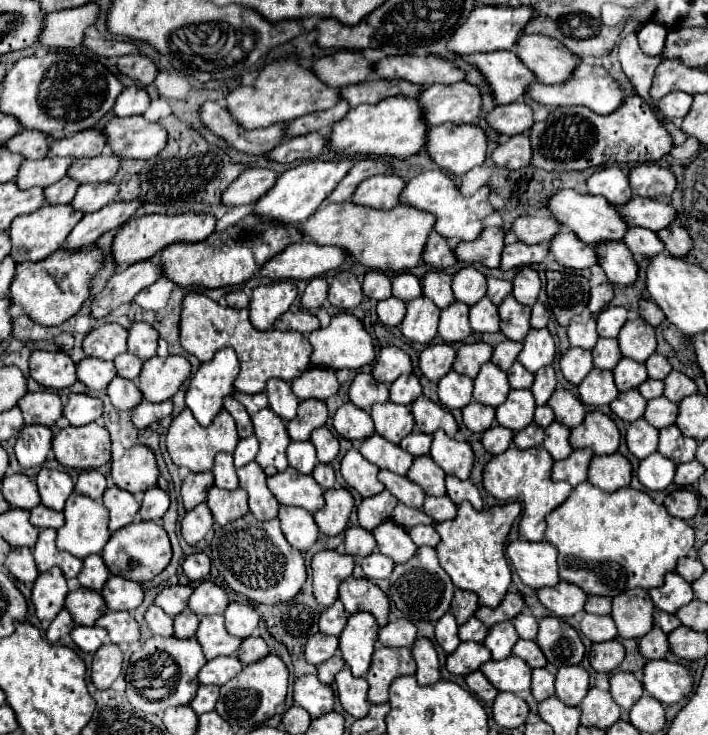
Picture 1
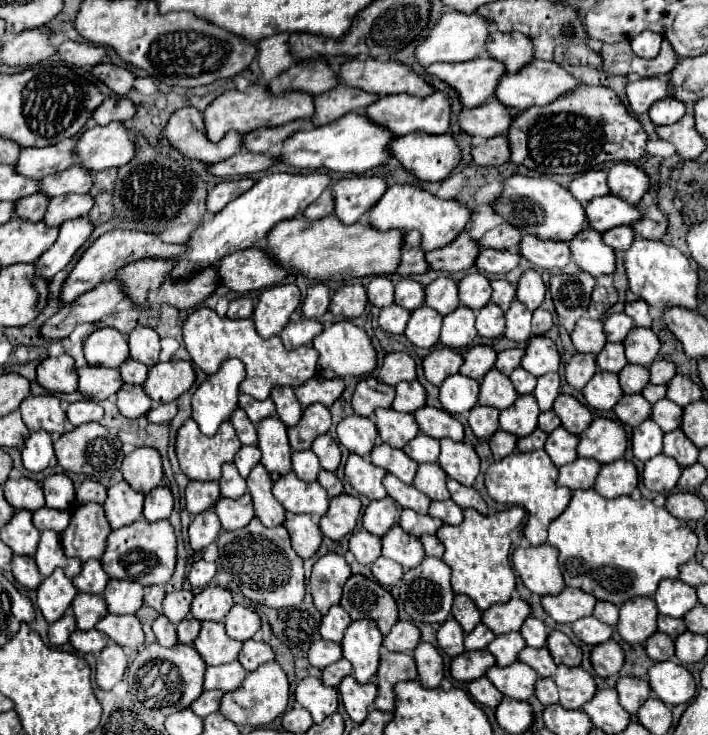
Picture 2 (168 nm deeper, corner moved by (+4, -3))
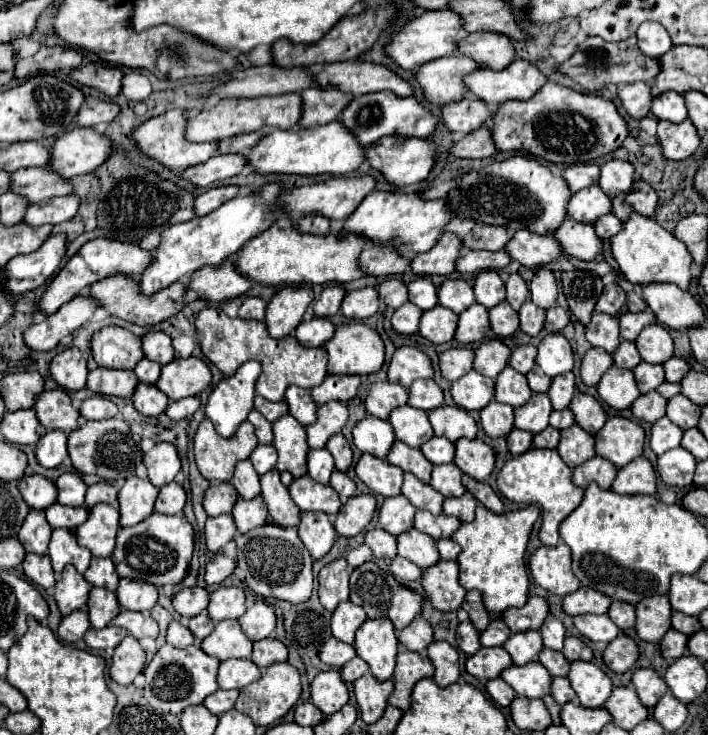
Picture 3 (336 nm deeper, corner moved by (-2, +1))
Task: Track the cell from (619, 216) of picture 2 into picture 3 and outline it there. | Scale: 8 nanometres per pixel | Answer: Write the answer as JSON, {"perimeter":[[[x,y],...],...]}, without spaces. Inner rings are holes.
{"perimeter":[[[597,186],[585,188],[573,194],[569,200],[569,216],[573,216],[577,222],[595,224],[601,216],[607,216],[611,212],[613,212],[611,198]]]}

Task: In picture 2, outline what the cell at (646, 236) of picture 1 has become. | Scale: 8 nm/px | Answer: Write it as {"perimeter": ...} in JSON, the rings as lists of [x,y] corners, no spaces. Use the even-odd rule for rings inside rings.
{"perimeter":[[[629,226],[611,228],[611,232],[603,232],[603,242],[609,244],[613,250],[627,250],[635,240],[635,232]]]}

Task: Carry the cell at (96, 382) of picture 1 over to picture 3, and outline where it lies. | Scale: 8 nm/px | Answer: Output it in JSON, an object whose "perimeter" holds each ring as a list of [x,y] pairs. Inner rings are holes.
{"perimeter":[[[95,368],[87,376],[87,388],[95,394],[103,396],[123,396],[129,398],[135,392],[137,376],[133,370],[109,370],[109,368]]]}

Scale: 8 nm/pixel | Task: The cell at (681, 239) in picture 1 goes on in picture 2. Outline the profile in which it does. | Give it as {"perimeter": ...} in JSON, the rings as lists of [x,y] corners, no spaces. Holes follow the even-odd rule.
{"perimeter":[[[639,202],[639,204],[635,204],[635,208],[639,208],[639,212],[643,212],[643,220],[639,220],[639,224],[631,224],[635,234],[645,240],[663,240],[665,232],[667,232],[665,214],[655,204],[645,206]]]}

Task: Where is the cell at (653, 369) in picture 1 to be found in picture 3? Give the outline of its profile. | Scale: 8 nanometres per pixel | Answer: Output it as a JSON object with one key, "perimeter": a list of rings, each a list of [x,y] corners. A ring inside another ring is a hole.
{"perimeter":[[[669,358],[665,364],[665,380],[667,382],[681,382],[683,376],[689,372],[689,364],[683,358]]]}

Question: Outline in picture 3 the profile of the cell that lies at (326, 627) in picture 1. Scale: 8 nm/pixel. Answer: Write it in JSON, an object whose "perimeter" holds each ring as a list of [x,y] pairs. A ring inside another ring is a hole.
{"perimeter":[[[343,602],[335,608],[331,616],[331,632],[337,640],[353,644],[357,628],[367,620],[361,606],[355,606],[353,602]]]}

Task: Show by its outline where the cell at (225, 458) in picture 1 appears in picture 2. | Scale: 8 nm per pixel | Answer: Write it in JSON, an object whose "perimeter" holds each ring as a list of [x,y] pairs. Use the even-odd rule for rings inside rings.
{"perimeter":[[[225,464],[223,466],[223,476],[221,476],[219,484],[221,484],[221,496],[225,496],[225,498],[235,498],[237,500],[247,492],[245,478],[239,476],[235,464]]]}

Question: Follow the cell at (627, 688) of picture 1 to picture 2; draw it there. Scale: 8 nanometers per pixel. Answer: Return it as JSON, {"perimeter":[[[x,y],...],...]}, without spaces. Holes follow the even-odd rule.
{"perimeter":[[[625,676],[617,680],[617,694],[619,694],[619,704],[629,714],[635,714],[643,706],[643,702],[651,696],[651,686],[643,678]]]}

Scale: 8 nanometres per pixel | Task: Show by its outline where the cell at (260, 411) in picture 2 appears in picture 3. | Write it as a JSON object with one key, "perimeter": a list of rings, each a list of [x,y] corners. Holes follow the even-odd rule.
{"perimeter":[[[255,396],[255,410],[259,410],[269,422],[275,422],[277,418],[281,418],[283,414],[287,414],[287,402],[281,400],[281,402],[269,402],[261,396]]]}

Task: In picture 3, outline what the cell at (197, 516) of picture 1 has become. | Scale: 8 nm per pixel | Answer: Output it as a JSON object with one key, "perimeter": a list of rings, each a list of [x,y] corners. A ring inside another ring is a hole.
{"perimeter":[[[231,514],[213,516],[213,518],[207,518],[205,522],[205,542],[211,552],[221,550],[229,540],[235,538],[235,534],[237,534],[237,528]]]}

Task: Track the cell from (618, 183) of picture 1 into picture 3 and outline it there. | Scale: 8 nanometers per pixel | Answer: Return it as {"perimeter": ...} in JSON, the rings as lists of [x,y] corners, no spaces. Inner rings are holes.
{"perimeter":[[[583,164],[583,166],[569,166],[563,170],[563,178],[569,182],[569,190],[575,194],[583,188],[589,188],[599,182],[601,168],[597,164]]]}

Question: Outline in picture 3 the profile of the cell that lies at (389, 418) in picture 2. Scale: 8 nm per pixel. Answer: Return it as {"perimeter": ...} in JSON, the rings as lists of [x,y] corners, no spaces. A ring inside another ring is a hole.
{"perimeter":[[[399,406],[391,410],[389,422],[395,430],[395,438],[413,448],[419,448],[425,440],[433,436],[433,428],[427,420],[427,412],[411,406]]]}

